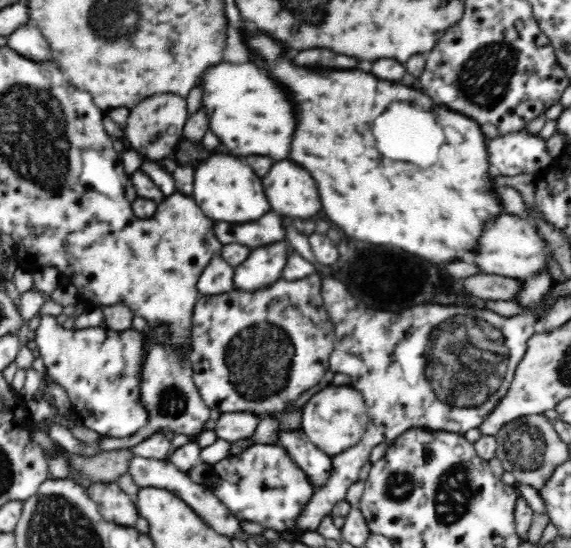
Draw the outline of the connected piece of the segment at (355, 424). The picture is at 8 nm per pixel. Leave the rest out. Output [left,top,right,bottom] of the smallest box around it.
[300,383,368,457]

